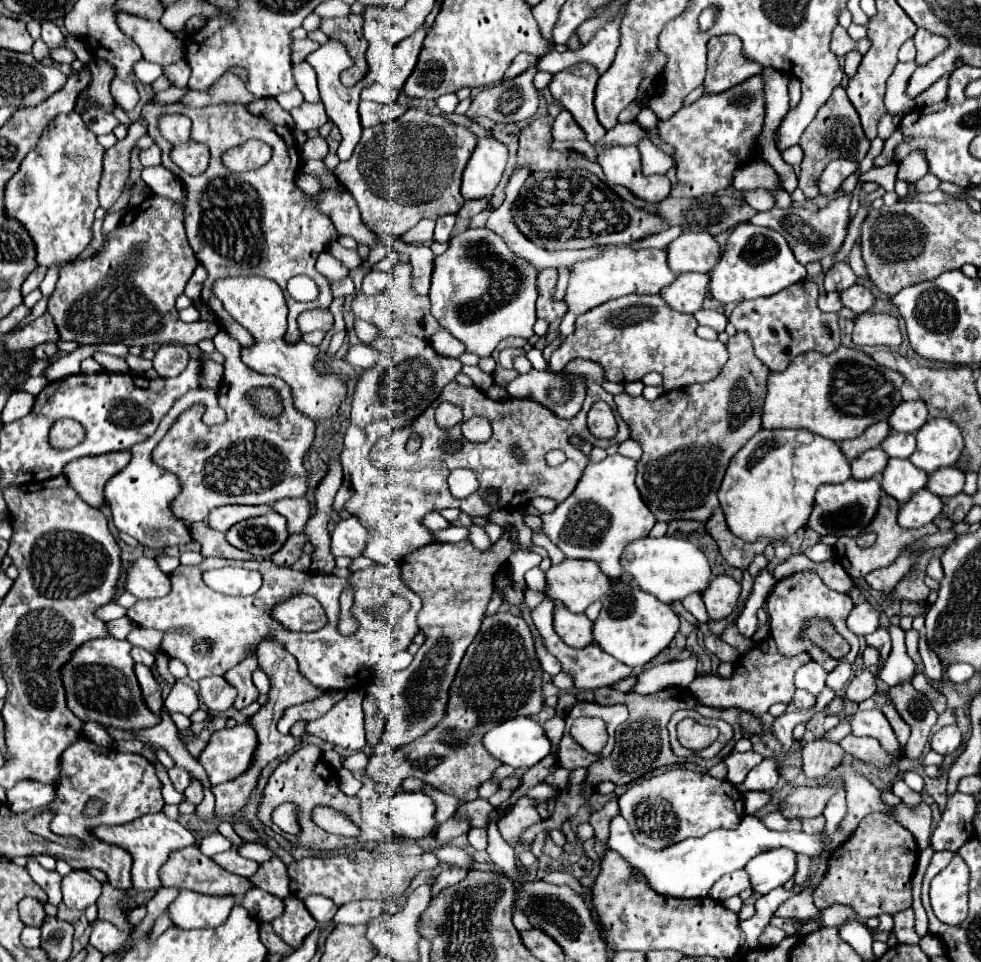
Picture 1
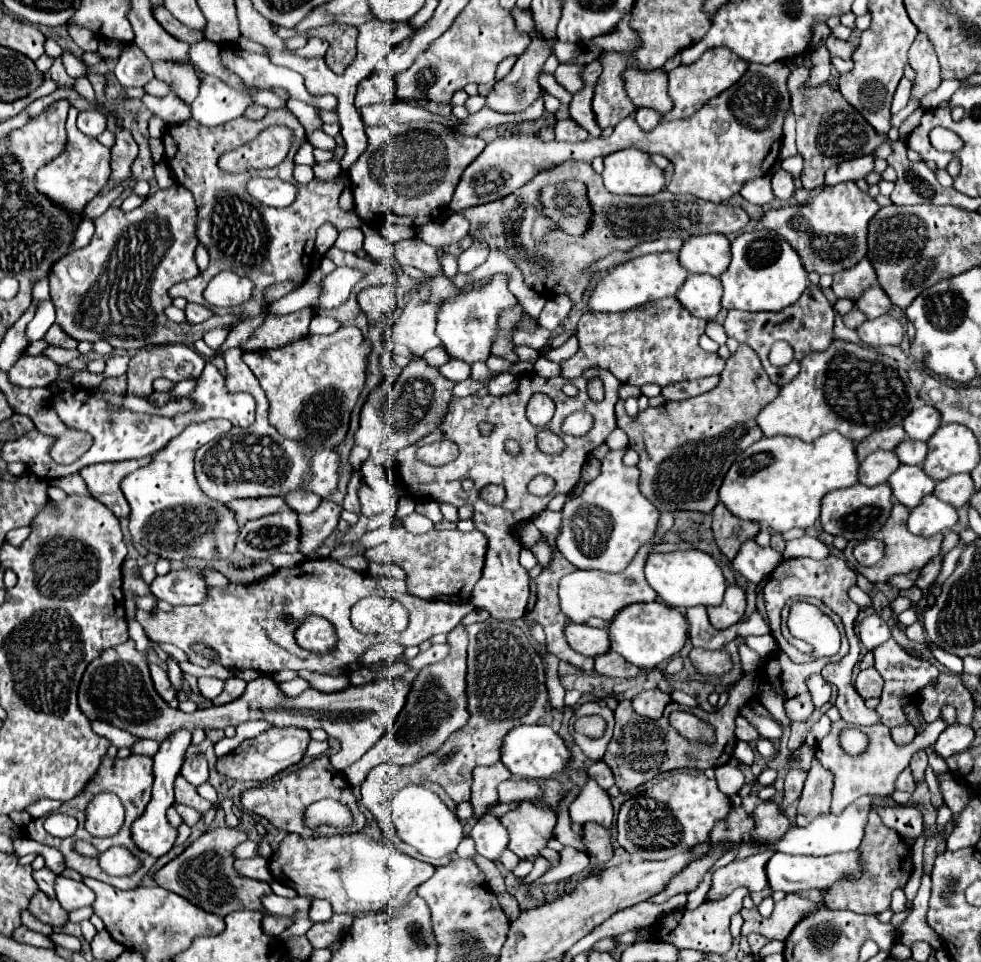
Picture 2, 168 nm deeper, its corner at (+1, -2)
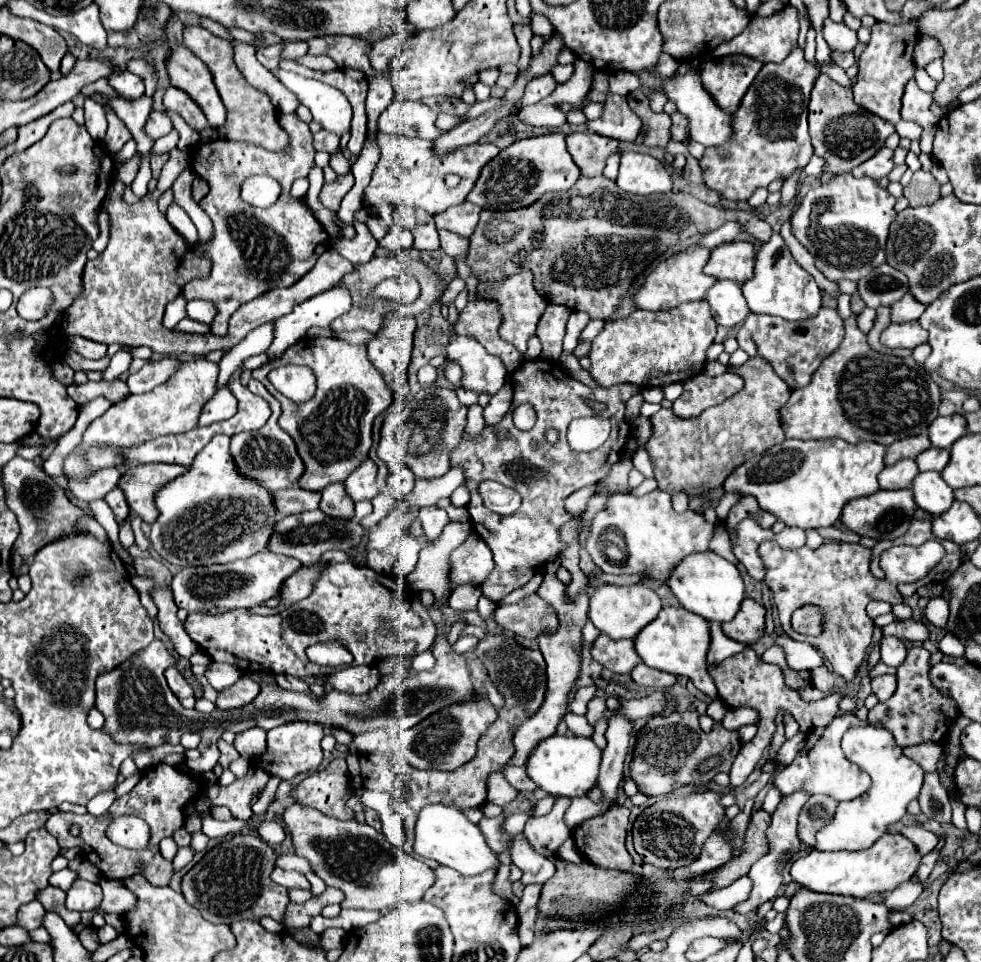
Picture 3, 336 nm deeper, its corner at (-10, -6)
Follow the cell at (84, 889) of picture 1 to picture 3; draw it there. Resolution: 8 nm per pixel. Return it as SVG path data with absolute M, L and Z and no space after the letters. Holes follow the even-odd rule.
M75 880L71 890L67 892L67 908L77 910L77 912L97 910L101 900L103 900L101 886L87 880Z

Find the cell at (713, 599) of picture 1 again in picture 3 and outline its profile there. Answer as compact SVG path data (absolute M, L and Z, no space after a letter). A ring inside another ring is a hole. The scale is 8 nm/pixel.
M745 598L741 602L737 616L731 622L723 622L721 626L729 638L733 638L737 642L753 644L753 642L761 640L765 634L765 608L763 608L763 604L759 604L751 598Z

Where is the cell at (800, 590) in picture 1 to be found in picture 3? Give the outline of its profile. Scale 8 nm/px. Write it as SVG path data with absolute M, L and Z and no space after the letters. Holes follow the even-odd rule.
M763 542L759 546L759 554L769 568L765 582L773 592L773 600L779 610L779 620L785 634L793 640L807 642L813 648L821 650L825 662L833 666L833 672L843 676L845 682L851 682L857 676L861 662L867 658L867 648L871 646L875 628L873 620L865 612L865 606L871 600L885 600L889 604L903 602L897 586L871 574L871 550L859 544L825 542L825 546L821 546L819 550L809 550L805 546L797 550L783 550L777 542ZM805 604L819 604L827 610L829 618L833 618L829 620L823 636L819 638L801 636L791 628L791 614Z

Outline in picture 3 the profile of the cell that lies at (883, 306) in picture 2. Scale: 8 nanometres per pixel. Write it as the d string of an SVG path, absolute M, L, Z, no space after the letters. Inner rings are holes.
M905 294L899 302L895 302L891 306L891 320L893 322L911 322L911 320L917 320L921 314L923 314L925 306L915 302L911 294Z

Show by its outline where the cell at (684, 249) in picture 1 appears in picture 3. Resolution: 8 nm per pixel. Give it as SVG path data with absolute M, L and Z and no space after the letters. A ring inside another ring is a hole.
M727 242L711 250L711 256L703 268L705 274L713 278L727 278L733 282L743 282L751 278L755 248L749 242Z

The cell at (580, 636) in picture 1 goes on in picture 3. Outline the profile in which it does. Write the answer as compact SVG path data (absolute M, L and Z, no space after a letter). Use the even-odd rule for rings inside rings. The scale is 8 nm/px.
M601 634L591 646L593 660L617 674L629 674L635 664L641 662L633 648L633 640L613 640L607 634Z

